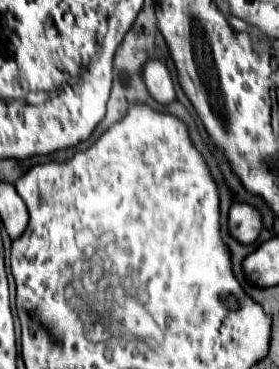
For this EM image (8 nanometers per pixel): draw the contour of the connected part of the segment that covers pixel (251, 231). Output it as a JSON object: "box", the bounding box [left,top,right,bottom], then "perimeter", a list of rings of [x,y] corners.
{"box":[229,204,263,244],"perimeter":[[[233,204],[229,210],[229,230],[241,244],[253,244],[261,234],[263,216],[251,204]]]}

